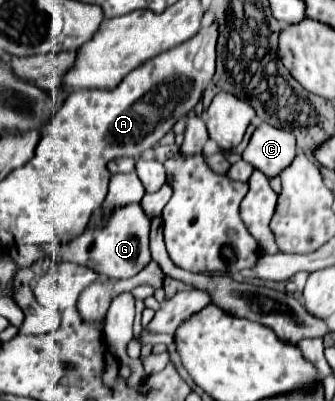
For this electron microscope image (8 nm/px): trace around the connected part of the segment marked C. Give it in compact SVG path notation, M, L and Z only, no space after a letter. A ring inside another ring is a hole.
M261 123L243 151L243 159L265 173L265 177L277 177L295 159L295 135Z

